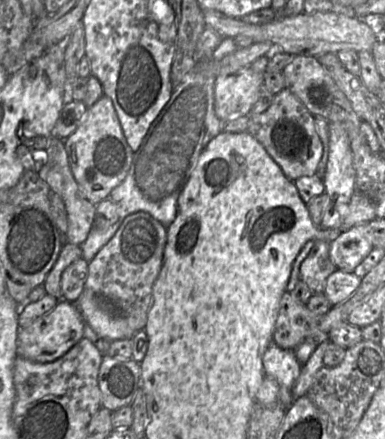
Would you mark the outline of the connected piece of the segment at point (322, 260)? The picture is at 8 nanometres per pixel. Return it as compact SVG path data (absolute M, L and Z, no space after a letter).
M315 240L315 244L300 267L300 280L308 285L313 294L324 293L327 278L337 269L330 259L330 243L324 240Z

